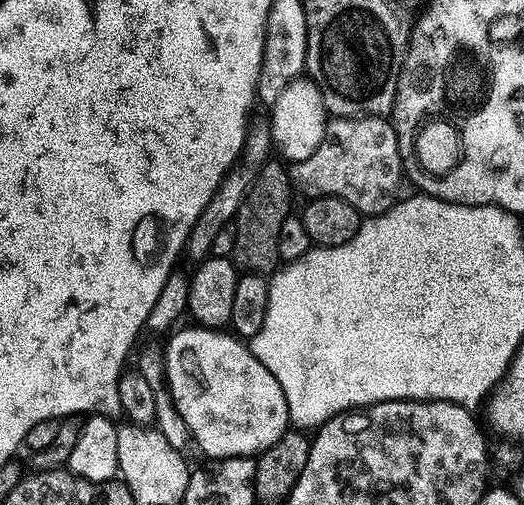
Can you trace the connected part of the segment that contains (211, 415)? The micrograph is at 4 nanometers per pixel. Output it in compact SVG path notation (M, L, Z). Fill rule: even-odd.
M182 326L168 336L170 339L165 347L163 362L165 381L176 414L181 414L180 422L193 434L200 454L210 455L213 461L230 459L236 455L253 457L275 445L275 441L279 441L279 437L290 430L291 424L287 397L279 381L275 381L271 369L267 369L267 365L263 365L263 361L259 361L259 357L255 357L238 336L228 330L192 326Z

